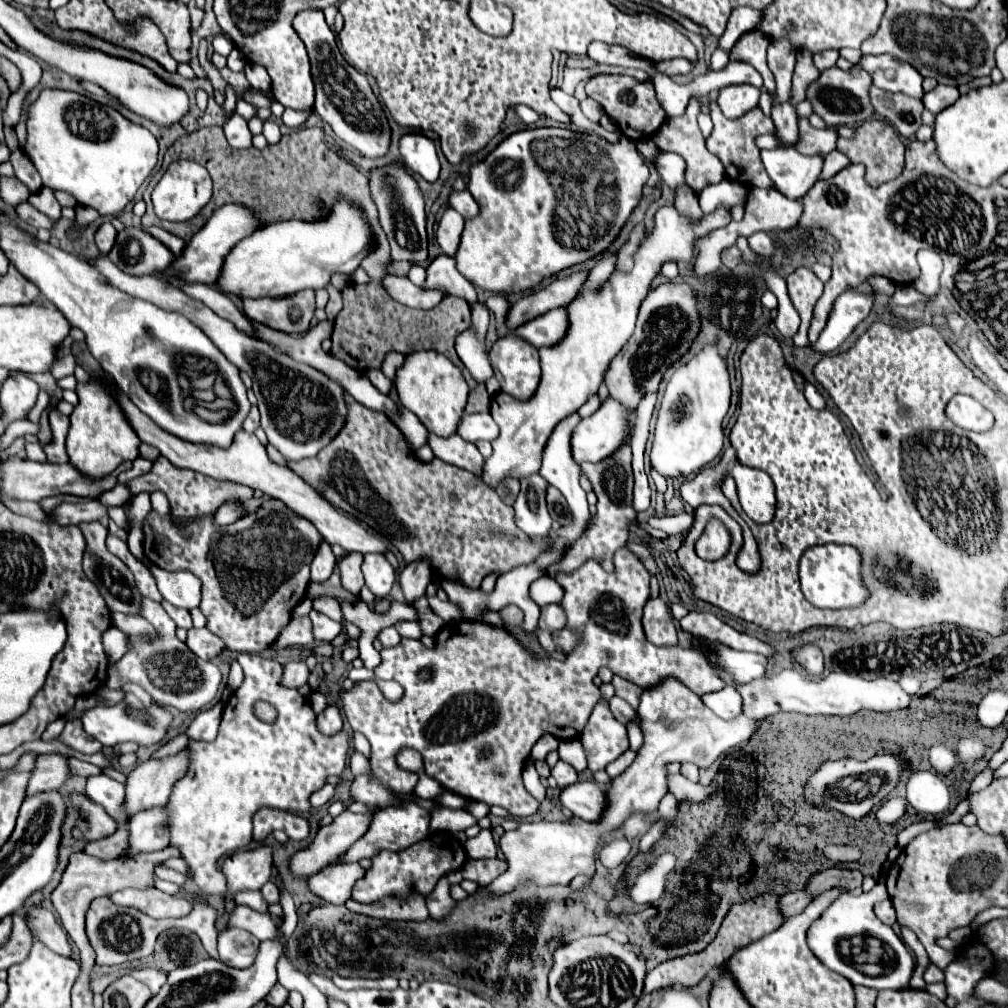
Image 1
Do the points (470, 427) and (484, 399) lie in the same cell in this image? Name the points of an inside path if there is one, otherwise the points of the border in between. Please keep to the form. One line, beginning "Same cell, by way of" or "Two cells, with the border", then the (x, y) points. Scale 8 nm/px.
Two cells, with the border (465, 409), (465, 412), (467, 412), (467, 414), (475, 414), (475, 412), (489, 412), (489, 402), (491, 402)

